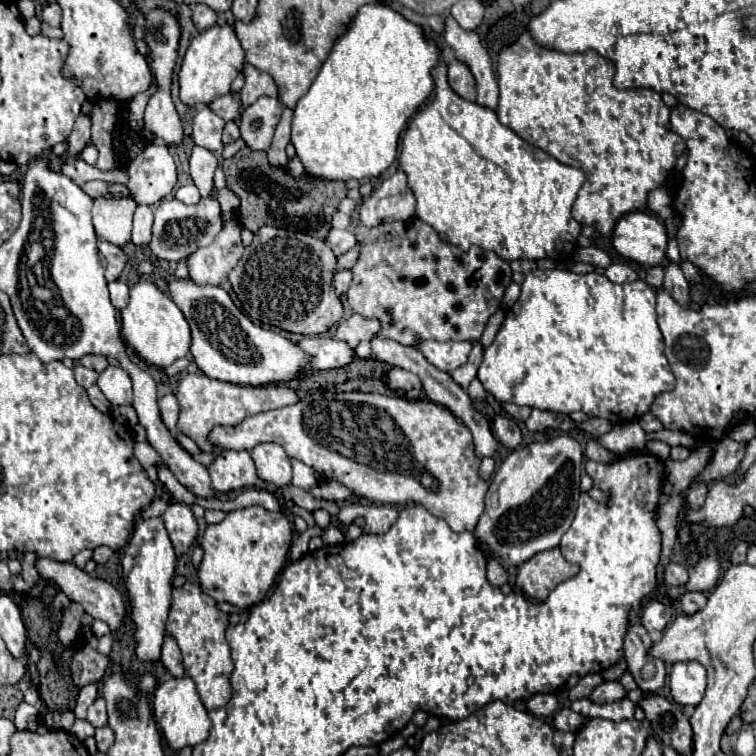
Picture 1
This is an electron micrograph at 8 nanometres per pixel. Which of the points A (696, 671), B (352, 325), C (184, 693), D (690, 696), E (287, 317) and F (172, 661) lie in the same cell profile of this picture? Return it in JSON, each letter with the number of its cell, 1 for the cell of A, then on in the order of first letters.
{"A":1,"B":2,"C":3,"D":1,"E":4,"F":5}

